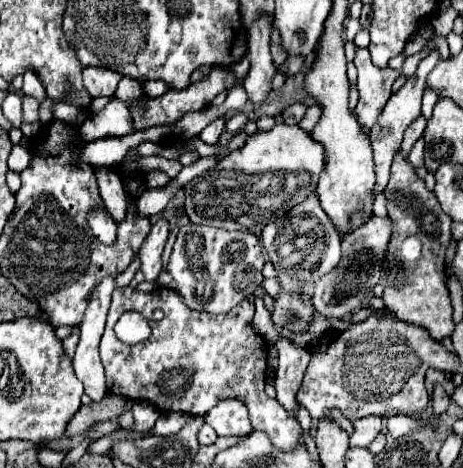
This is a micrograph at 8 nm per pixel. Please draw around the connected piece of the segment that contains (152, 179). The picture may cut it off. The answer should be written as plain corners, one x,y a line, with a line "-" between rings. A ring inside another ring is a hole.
148,171
148,173
144,175
144,181
146,181
148,187
164,187
170,179
168,179
162,171

